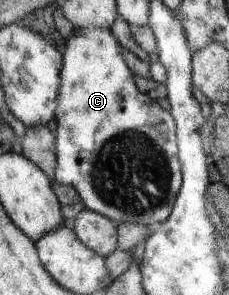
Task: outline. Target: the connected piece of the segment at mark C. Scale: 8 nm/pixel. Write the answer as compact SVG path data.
M86 27L86 29L75 29L73 35L65 41L61 47L63 57L62 83L59 87L58 112L56 121L55 153L57 155L57 169L54 177L63 184L70 184L79 194L85 208L89 211L106 216L107 219L114 221L115 225L120 223L141 224L153 230L159 225L163 225L171 218L175 208L176 195L180 188L180 163L176 157L176 133L174 127L174 117L166 113L157 101L150 99L148 94L140 93L134 85L132 73L126 67L117 40L111 35L111 30L100 29L98 27Z

